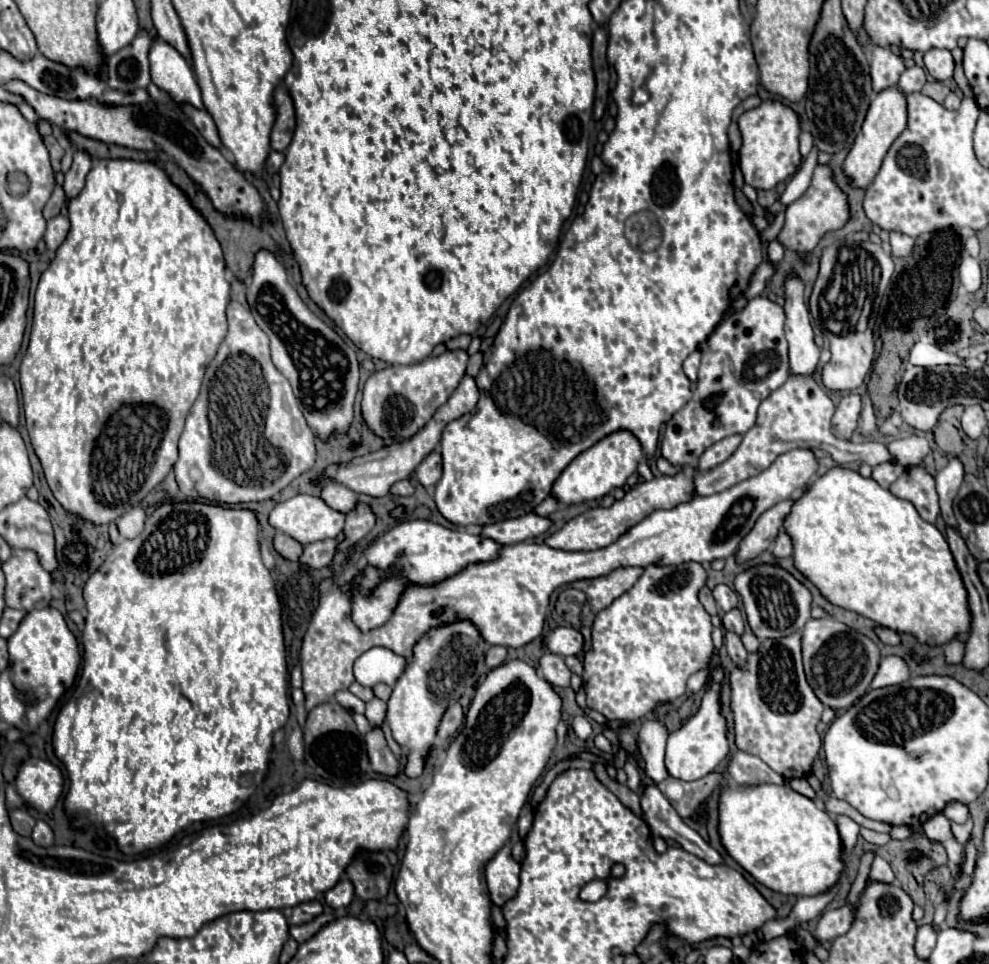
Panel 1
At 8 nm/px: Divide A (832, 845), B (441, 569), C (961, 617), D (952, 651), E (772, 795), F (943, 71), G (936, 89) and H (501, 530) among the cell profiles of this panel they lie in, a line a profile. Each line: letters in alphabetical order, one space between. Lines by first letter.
A E
B
C
D
F
G
H

